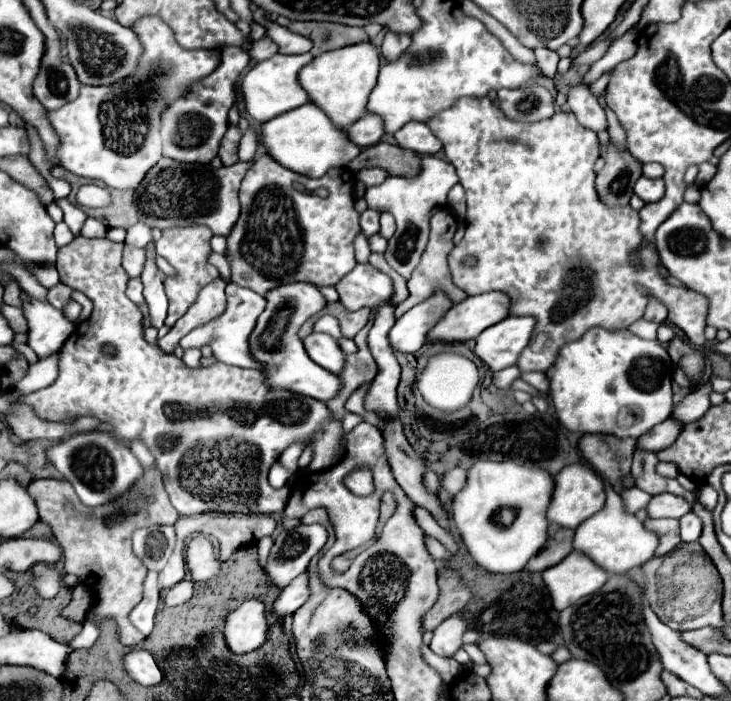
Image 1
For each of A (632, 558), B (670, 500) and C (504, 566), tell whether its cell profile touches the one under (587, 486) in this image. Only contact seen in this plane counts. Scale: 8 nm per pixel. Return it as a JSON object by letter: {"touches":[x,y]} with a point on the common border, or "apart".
{"A":{"touches":[601,508]},"B":"apart","C":{"touches":[550,500]}}

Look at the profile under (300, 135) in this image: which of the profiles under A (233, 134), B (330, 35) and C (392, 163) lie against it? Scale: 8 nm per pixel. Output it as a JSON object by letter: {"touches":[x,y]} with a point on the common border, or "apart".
{"A":"apart","B":"apart","C":{"touches":[354,157]}}

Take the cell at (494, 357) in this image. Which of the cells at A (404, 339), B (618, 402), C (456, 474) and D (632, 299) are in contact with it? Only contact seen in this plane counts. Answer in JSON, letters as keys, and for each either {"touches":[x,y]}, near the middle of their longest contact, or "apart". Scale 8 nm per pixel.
{"A":"apart","B":"apart","C":"apart","D":{"touches":[532,331]}}

